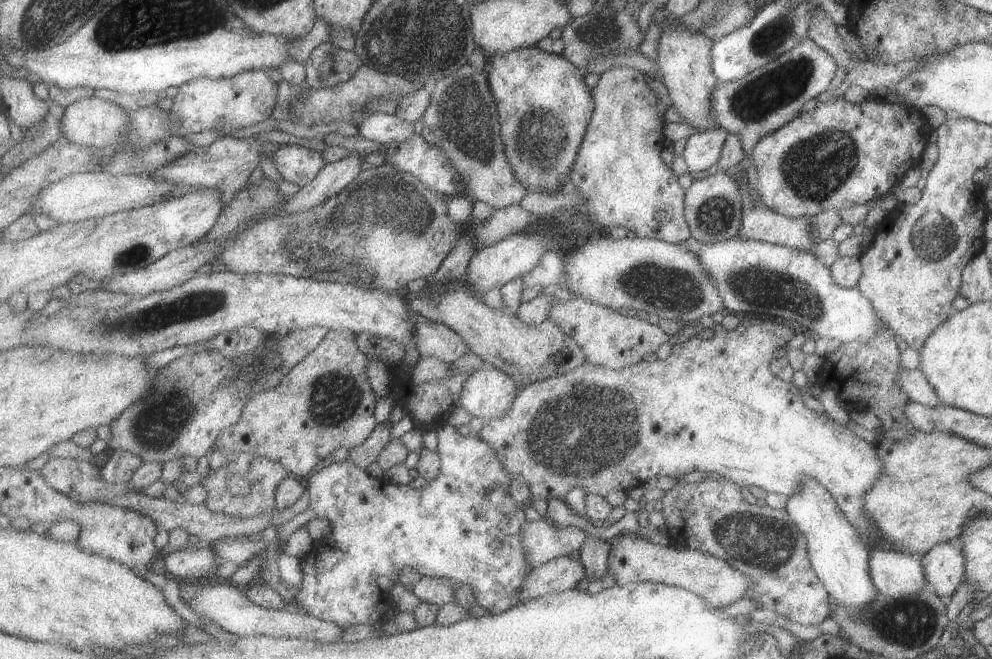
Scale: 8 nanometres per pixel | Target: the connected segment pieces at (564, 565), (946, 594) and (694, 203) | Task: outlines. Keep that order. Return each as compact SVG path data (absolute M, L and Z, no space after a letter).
M563 556L533 569L524 584L523 602L554 593L576 590L584 580L584 561Z
M937 544L920 559L929 590L943 600L949 599L964 581L964 552L952 544Z
M719 170L714 176L706 175L694 180L692 186L685 190L685 220L691 237L700 243L718 243L734 239L741 226L742 194L738 182Z

